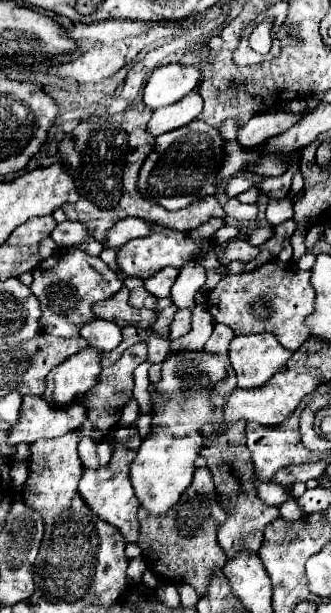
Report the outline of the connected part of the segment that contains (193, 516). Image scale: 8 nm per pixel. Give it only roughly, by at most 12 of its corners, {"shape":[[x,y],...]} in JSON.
{"shape":[[211,471],[165,517],[139,509],[151,571],[205,593],[227,561]]}

